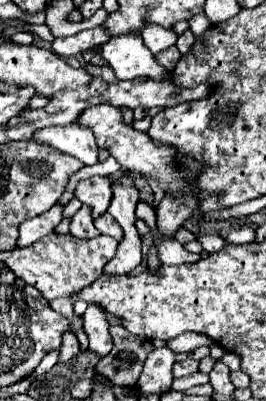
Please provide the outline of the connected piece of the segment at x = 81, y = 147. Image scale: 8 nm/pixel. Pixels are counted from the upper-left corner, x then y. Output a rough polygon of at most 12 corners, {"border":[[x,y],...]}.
{"border":[[78,125],[46,127],[32,141],[80,159],[98,161],[92,131]]}

